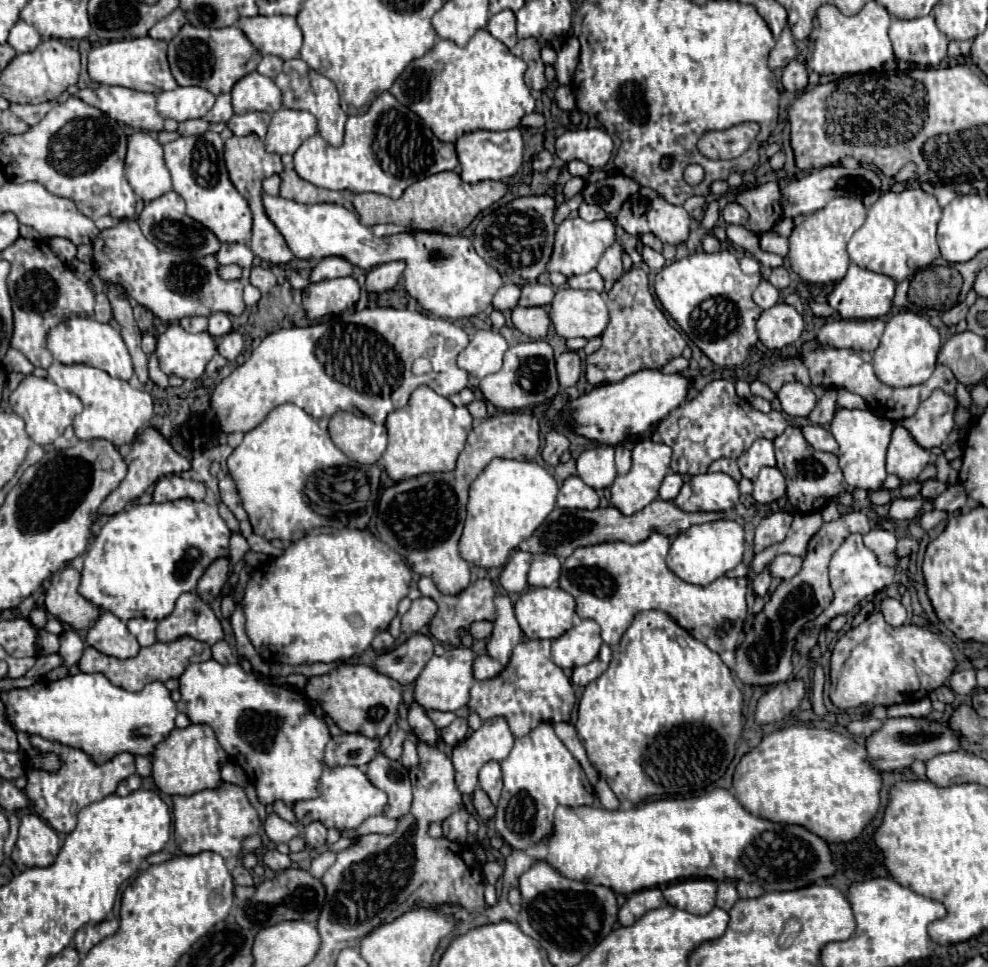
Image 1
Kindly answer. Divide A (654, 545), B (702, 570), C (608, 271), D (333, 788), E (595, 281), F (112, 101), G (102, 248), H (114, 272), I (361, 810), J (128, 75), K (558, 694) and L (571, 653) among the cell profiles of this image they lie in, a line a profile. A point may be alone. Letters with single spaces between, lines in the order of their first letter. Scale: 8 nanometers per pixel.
A
B
C
D I
E
F
G H
J
K
L

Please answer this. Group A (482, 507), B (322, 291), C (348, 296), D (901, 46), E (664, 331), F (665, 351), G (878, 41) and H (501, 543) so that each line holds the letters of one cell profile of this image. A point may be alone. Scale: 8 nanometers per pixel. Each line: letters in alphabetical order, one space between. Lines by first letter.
A H
B C
D
E F
G

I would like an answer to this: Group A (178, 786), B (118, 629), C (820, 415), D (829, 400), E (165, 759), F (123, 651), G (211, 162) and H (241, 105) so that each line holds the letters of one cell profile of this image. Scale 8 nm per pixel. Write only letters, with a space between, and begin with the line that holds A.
A E
B F
C D
G
H

